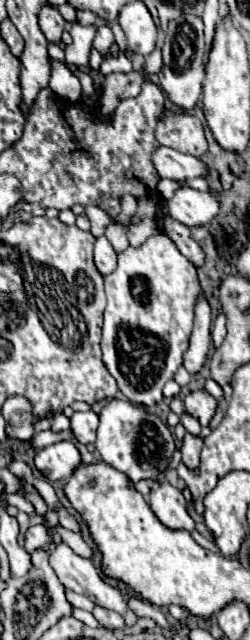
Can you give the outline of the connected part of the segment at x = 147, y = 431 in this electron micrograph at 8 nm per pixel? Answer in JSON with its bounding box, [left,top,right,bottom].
[95,399,175,483]

